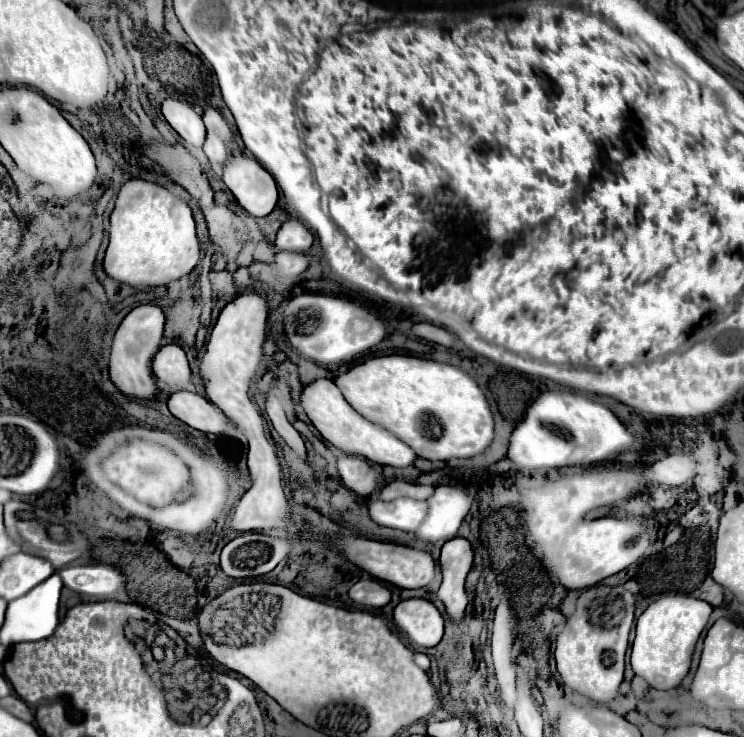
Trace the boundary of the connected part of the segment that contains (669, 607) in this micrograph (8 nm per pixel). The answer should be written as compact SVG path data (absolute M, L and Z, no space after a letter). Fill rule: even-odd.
M669 593L653 601L637 619L637 637L631 647L631 667L655 689L673 689L689 673L693 647L707 625L713 607L691 595Z

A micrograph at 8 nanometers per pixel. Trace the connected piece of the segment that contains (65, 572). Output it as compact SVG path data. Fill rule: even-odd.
M91 563L91 565L71 565L57 571L71 591L93 595L107 599L121 587L125 587L125 577L113 569L113 565L105 563Z

